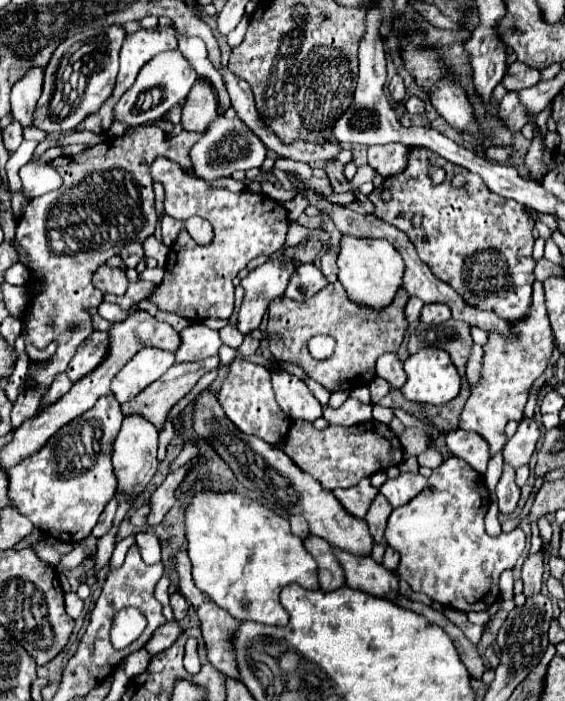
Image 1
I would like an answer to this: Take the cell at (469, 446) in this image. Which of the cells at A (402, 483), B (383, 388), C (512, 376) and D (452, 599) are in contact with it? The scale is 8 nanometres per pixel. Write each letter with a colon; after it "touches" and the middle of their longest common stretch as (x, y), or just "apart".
A: apart
B: apart
C: touches (478, 435)
D: touches (469, 464)

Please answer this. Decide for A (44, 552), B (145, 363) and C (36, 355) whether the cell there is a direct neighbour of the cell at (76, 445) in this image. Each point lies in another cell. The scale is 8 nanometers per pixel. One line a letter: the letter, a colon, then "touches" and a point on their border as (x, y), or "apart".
A: touches (62, 541)
B: touches (116, 399)
C: apart

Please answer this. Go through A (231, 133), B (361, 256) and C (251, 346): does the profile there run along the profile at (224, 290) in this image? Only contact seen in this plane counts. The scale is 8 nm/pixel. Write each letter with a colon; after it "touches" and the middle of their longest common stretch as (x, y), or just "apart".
A: touches (200, 178)
B: apart
C: apart

